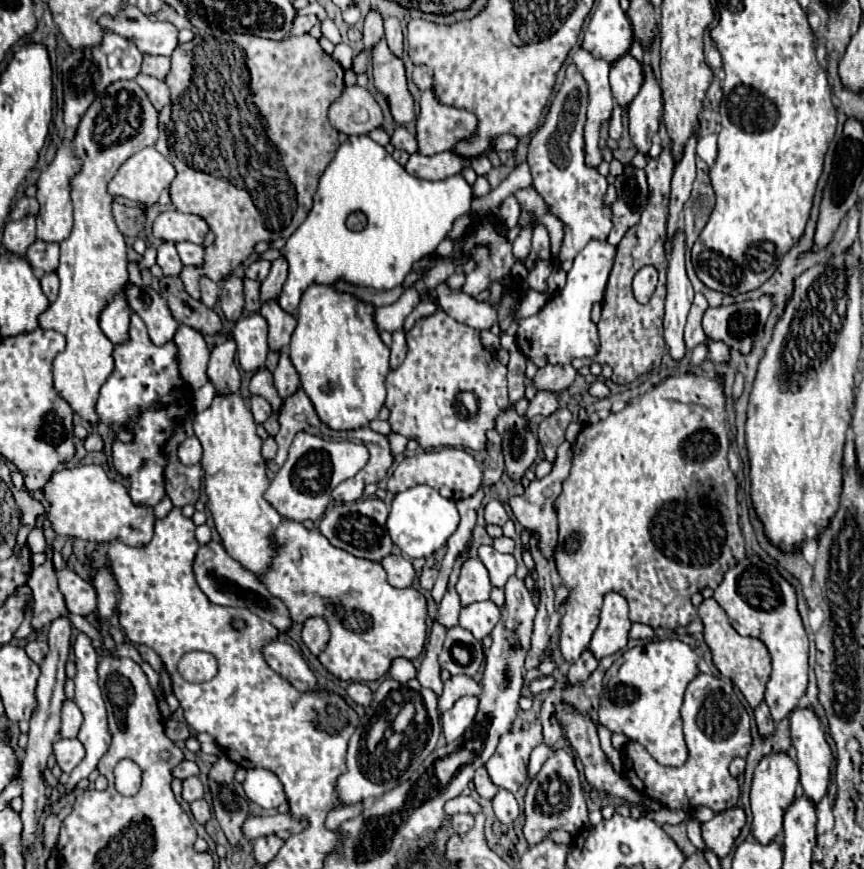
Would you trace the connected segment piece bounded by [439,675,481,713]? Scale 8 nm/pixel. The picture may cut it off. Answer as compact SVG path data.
M455 675L451 677L449 681L445 681L445 689L443 689L443 695L439 697L439 711L447 711L455 705L455 701L463 695L475 695L479 697L481 695L481 685L473 679L473 677L467 677L467 675Z

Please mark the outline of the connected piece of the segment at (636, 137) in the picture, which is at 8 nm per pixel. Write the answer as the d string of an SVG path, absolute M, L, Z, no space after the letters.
M643 63L643 73L645 73L645 83L639 95L631 101L627 115L629 115L631 139L635 147L647 155L651 147L651 137L653 133L657 133L659 123L661 123L663 99L661 99L659 81L655 79L651 65Z

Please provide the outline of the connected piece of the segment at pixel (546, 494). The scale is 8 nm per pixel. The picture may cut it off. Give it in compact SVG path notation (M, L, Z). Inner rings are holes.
M565 441L565 443L557 449L557 461L555 461L555 465L553 465L553 471L551 471L547 477L531 481L522 495L513 496L509 499L509 507L513 509L513 515L517 517L517 521L519 521L523 527L527 527L531 533L537 533L537 535L539 535L539 549L541 549L541 553L543 553L549 561L553 561L555 539L557 539L557 521L555 521L553 503L555 503L557 495L561 493L563 479L569 475L571 457L573 457L573 455L571 455L571 443Z

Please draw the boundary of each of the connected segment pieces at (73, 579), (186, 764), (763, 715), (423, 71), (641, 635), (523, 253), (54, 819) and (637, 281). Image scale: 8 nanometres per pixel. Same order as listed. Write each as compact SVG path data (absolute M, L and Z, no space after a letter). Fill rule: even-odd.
M55 569L59 589L65 597L67 609L71 615L87 617L97 609L97 593L95 587L87 581L83 581L79 575L75 575L69 569Z
M183 761L183 763L179 763L179 765L173 769L173 775L179 777L179 779L187 779L187 777L191 777L191 775L199 775L199 767L197 767L197 763L193 763L193 761Z
M761 703L757 709L755 709L755 721L757 721L757 729L759 729L759 735L763 739L767 739L773 731L775 731L775 723L771 723L771 715L769 715L769 707L765 703Z
M417 65L413 69L413 83L419 87L419 91L425 91L425 89L431 89L433 87L433 75L431 75L431 69L425 67L425 65Z
M633 623L629 635L631 635L633 639L647 639L647 637L651 639L651 637L653 637L653 629L643 623Z
M525 227L519 237L515 239L513 243L513 255L519 259L519 261L525 261L525 257L529 255L531 251L531 227Z
M47 815L47 819L45 819L45 823L43 823L43 833L41 833L41 837L43 837L43 847L47 849L47 851L51 851L53 847L55 847L55 843L57 843L57 837L59 837L59 827L61 827L61 819L57 817L57 815Z
M643 267L633 277L632 290L639 303L646 304L651 299L657 285L657 271L653 267Z

